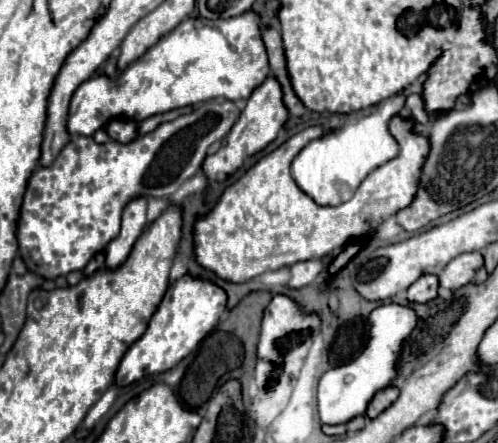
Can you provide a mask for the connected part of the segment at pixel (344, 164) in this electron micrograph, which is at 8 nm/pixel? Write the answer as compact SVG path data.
M398 93L372 115L362 115L356 121L350 121L336 129L330 135L324 135L322 139L310 141L292 161L292 177L296 183L318 203L318 205L338 205L342 199L338 197L340 185L350 185L356 189L364 177L374 171L376 167L384 165L386 161L394 159L398 155L398 145L394 137L388 131L388 121L404 107L406 95Z

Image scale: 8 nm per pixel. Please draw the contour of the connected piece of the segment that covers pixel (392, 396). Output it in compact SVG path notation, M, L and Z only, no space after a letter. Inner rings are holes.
M394 385L388 387L388 389L384 389L384 391L380 391L380 393L376 393L374 399L372 399L370 405L368 405L366 415L368 415L370 419L378 417L378 413L382 413L384 409L388 409L396 399L398 399L398 389L396 389Z

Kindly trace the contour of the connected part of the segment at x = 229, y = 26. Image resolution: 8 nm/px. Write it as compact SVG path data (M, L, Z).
M246 11L238 17L230 19L186 19L174 31L164 35L152 49L148 49L138 61L128 65L118 77L108 79L106 75L96 75L94 79L84 81L70 101L68 113L68 131L70 135L94 135L102 129L110 119L128 119L140 123L142 119L166 113L178 107L188 107L194 103L202 103L214 97L224 97L230 101L248 99L250 93L262 85L262 81L270 75L270 65L266 57L266 47L262 45L260 33L260 15L254 11Z

